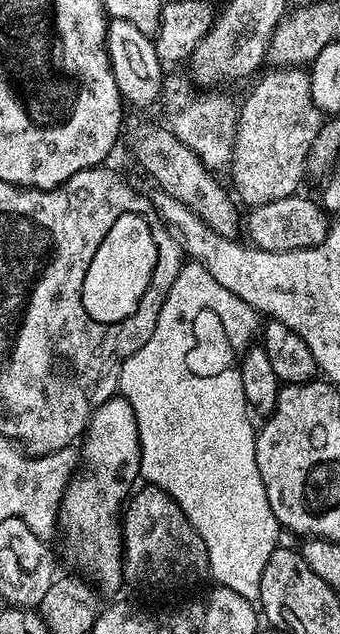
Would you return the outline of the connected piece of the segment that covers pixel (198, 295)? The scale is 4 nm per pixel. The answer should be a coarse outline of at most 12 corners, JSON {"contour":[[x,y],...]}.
{"contour":[[187,261],[117,371],[141,477],[258,602],[280,527],[240,355],[259,315]]}

